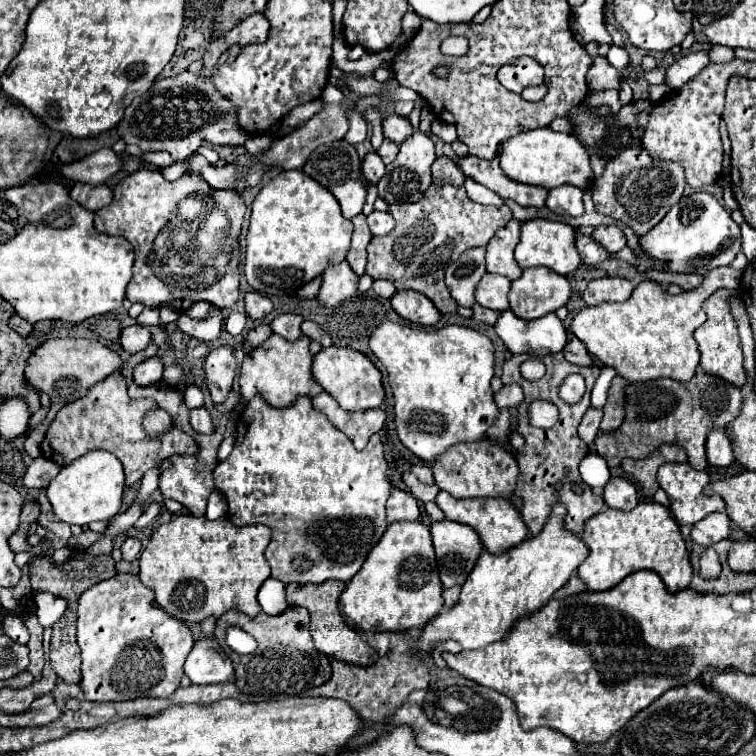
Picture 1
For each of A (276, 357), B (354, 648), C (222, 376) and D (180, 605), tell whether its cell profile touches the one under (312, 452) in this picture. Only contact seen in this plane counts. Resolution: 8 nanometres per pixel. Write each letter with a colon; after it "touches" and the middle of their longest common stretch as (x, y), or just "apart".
A: touches (278, 405)
B: touches (317, 582)
C: apart
D: touches (268, 541)

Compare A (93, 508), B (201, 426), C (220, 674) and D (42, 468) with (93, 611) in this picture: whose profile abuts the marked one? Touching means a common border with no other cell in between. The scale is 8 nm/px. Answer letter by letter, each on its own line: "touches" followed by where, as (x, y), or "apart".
A: apart
B: apart
C: touches (188, 654)
D: apart

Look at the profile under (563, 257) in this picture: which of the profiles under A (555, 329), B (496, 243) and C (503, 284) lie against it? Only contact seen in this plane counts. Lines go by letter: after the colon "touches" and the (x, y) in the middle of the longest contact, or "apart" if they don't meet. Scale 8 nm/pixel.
A: apart
B: touches (516, 247)
C: apart

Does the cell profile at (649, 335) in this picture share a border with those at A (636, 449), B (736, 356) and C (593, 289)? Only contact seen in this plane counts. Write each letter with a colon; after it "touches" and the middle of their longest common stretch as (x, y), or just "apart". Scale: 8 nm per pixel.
A: touches (639, 380)
B: touches (705, 319)
C: touches (612, 301)

